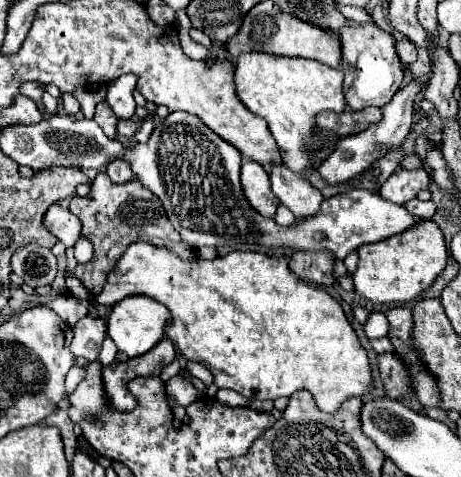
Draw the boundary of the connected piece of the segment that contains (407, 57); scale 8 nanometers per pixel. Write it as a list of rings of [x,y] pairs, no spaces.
[[[409,39],[397,41],[397,55],[403,65],[411,65],[413,61],[417,61],[417,49]]]

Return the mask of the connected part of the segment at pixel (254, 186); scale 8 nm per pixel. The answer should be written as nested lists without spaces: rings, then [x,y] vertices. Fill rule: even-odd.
[[[245,161],[241,167],[241,187],[243,193],[249,201],[249,205],[265,215],[265,217],[273,217],[279,205],[279,199],[273,195],[271,191],[271,181],[269,175],[265,173],[265,169],[255,163],[255,161]]]

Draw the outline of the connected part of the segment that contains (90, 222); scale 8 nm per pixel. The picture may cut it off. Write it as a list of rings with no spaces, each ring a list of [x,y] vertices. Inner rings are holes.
[[[101,171],[93,185],[91,193],[87,197],[71,197],[69,211],[79,217],[83,229],[81,233],[93,243],[95,253],[89,263],[77,265],[75,277],[93,293],[99,295],[109,271],[115,267],[117,259],[125,253],[125,249],[135,241],[145,241],[155,247],[165,247],[179,255],[185,261],[197,261],[197,251],[185,243],[179,233],[169,223],[165,209],[161,207],[161,201],[147,189],[141,187],[139,179],[131,179],[129,183],[113,183],[105,171]]]

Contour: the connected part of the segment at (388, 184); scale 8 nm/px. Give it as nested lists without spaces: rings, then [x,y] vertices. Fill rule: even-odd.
[[[397,169],[379,189],[379,195],[391,203],[407,203],[413,197],[417,197],[417,193],[421,189],[427,189],[431,183],[429,175],[425,169],[417,169],[417,171],[407,171],[407,169]]]

